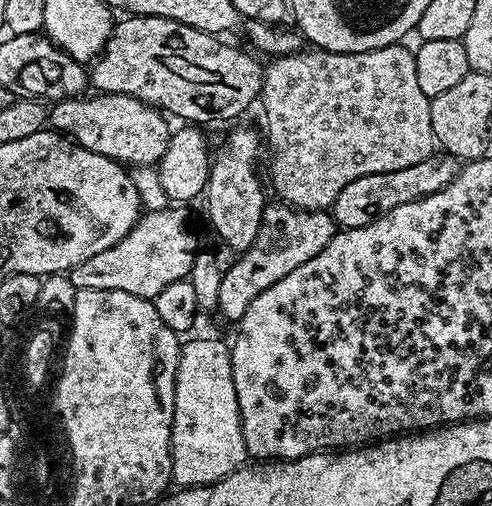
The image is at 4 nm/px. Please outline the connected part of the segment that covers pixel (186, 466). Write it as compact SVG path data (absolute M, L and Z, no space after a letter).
M192 340L180 350L172 415L172 479L180 486L216 484L245 463L248 451L242 438L238 398L234 394L232 354L220 340Z

